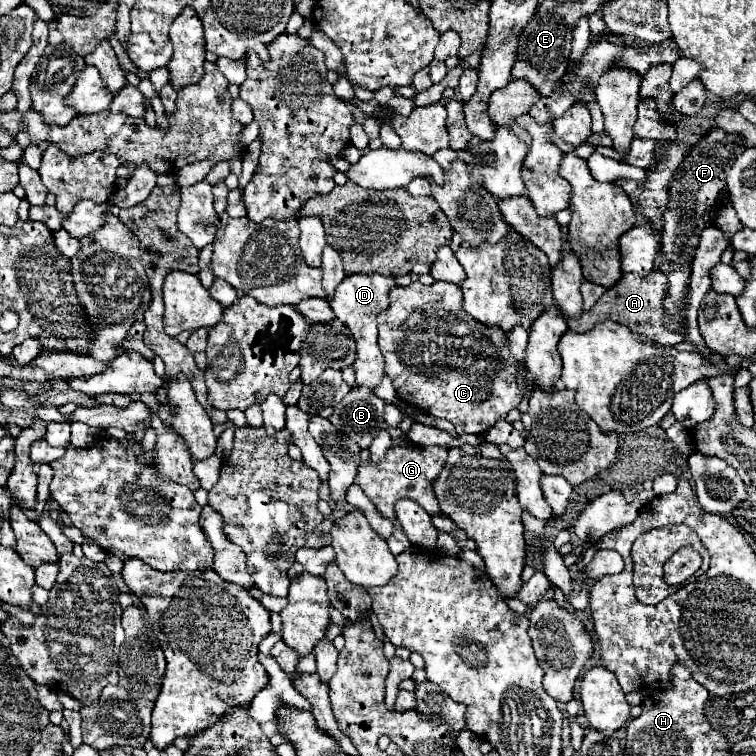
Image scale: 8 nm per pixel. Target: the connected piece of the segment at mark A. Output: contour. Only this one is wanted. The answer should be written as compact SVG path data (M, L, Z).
M655 267L649 277L639 277L635 273L625 273L613 287L609 287L603 297L589 309L589 311L583 311L583 315L579 319L567 319L567 325L569 329L577 331L577 333L585 333L585 331L591 331L597 323L601 321L617 321L617 323L623 323L627 325L633 333L637 335L643 335L643 337L649 337L655 345L677 345L683 341L683 337L679 333L673 333L669 331L663 321L667 317L665 313L665 307L663 307L663 301L667 297L667 275Z

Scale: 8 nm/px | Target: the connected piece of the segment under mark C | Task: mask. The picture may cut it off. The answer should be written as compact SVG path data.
M415 281L407 287L391 289L389 307L377 317L379 349L385 357L385 373L393 381L399 399L433 417L451 421L459 435L483 435L497 419L507 417L507 413L521 403L523 393L517 387L519 363L509 353L507 335L501 329L487 329L473 317L467 317L461 301L461 287L447 281L437 281L431 287Z

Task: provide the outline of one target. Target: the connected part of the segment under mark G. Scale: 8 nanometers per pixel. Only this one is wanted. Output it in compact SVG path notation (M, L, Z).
M399 445L391 447L385 453L385 459L381 463L365 461L359 465L359 473L355 477L355 483L365 491L365 495L373 501L377 511L389 519L391 523L397 521L395 515L395 503L399 499L413 499L419 503L429 515L443 515L441 507L437 503L437 497L433 493L433 481L439 477L445 459L447 459L449 447L419 447L419 445Z

